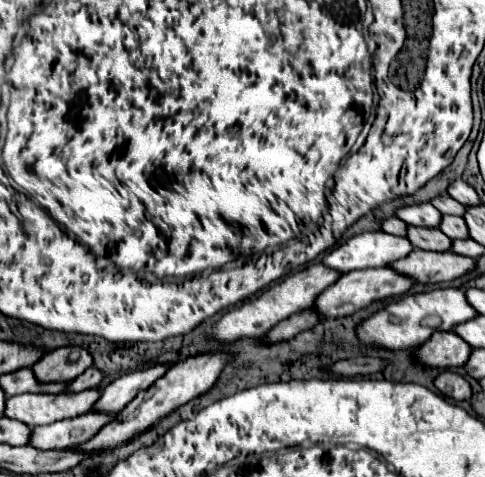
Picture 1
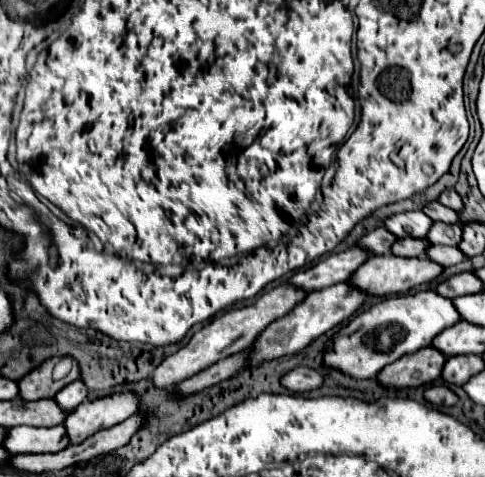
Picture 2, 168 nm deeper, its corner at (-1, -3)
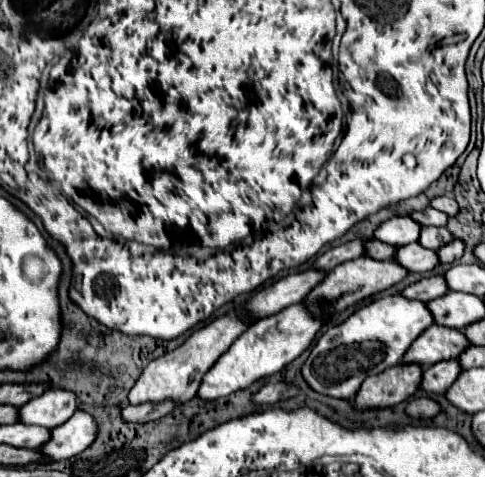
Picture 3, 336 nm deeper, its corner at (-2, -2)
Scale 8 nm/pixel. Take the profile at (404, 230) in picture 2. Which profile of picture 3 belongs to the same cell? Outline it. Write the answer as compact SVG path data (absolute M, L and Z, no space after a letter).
M392 216L390 220L382 222L376 228L374 238L386 244L394 244L394 246L406 246L412 242L418 242L420 228L422 226L416 220L412 220L410 216Z

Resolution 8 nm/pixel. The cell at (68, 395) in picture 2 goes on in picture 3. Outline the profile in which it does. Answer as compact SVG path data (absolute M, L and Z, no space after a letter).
M48 390L46 394L32 398L20 408L22 424L38 424L44 428L56 428L64 424L78 408L78 398L70 390Z

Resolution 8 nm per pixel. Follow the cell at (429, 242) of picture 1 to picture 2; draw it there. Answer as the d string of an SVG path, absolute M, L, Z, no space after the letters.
M405 237L405 239L397 239L397 243L393 243L391 253L399 255L399 257L423 257L427 247L429 247L427 239Z

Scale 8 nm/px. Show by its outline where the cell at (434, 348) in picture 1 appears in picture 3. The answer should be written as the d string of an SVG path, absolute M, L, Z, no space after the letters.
M398 364L364 380L356 394L358 408L386 408L410 398L422 382L422 366Z

